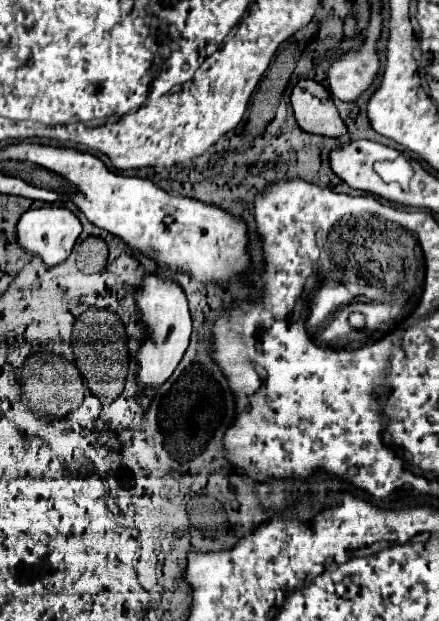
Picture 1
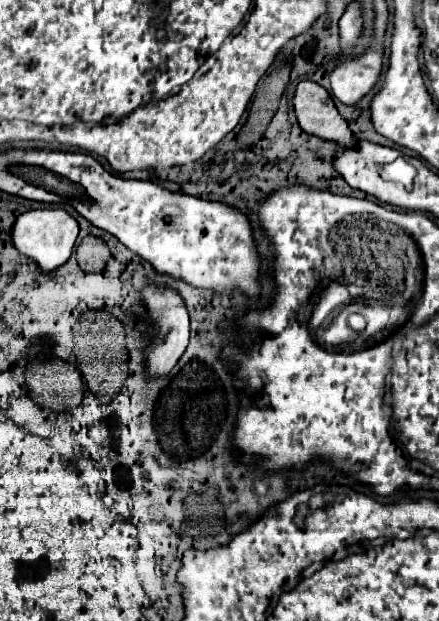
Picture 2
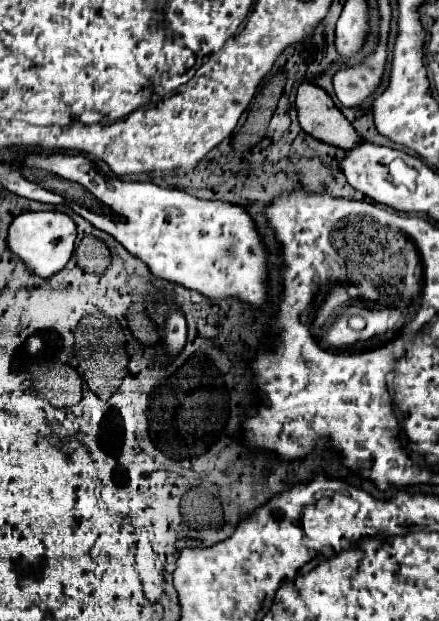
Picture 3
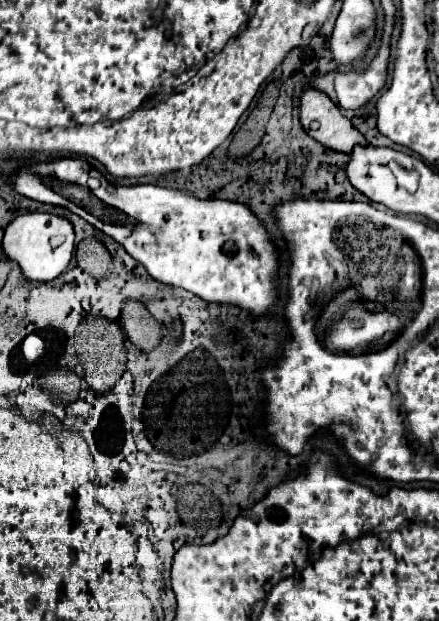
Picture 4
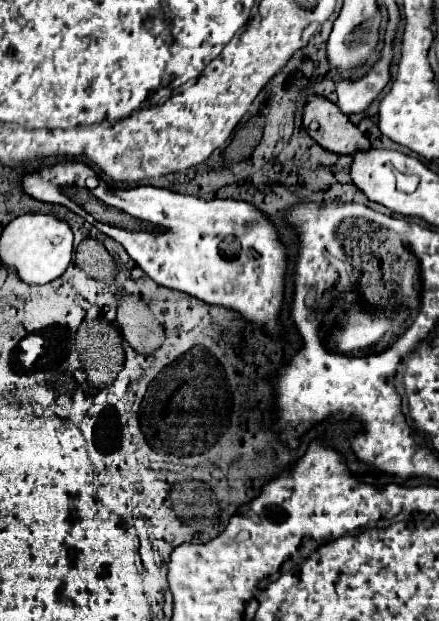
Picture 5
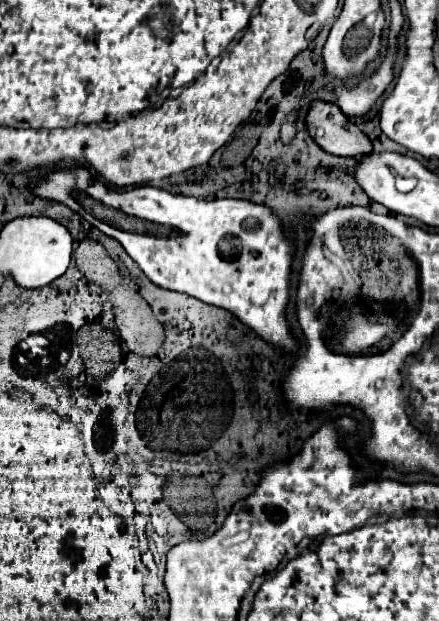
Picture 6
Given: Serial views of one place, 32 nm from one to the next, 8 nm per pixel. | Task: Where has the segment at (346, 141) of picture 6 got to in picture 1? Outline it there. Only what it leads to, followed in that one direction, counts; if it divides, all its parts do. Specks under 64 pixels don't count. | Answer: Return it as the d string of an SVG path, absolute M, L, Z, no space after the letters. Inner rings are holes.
M300 80L292 90L290 102L296 122L304 132L326 138L348 136L348 128L340 118L330 92L322 84L314 80Z

